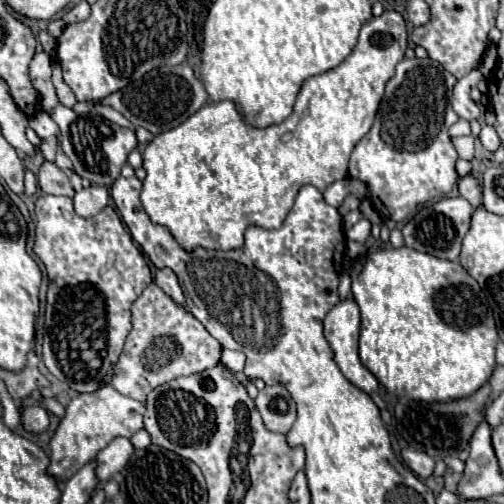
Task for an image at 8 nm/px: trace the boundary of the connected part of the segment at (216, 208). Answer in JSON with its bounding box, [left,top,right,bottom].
[141,11,407,251]

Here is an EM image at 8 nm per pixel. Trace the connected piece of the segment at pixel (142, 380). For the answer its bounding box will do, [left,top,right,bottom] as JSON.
[111,283,221,401]

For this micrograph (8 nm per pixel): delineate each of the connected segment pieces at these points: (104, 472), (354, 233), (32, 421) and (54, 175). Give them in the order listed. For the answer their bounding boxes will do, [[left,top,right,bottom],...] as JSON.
[[97,437,135,481],[347,219,371,243],[23,405,49,433],[39,161,75,197]]

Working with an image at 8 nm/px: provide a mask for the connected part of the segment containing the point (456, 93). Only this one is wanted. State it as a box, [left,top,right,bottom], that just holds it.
[453,69,485,121]

